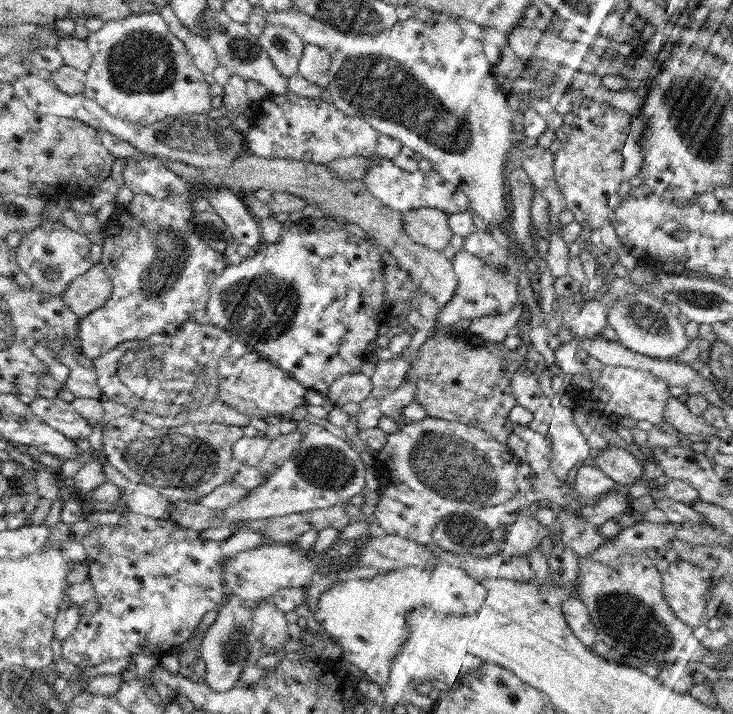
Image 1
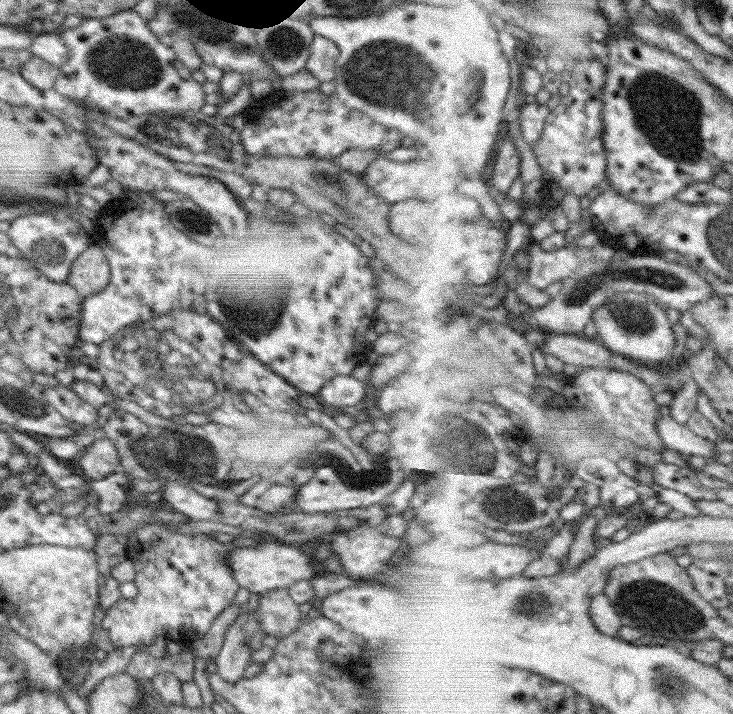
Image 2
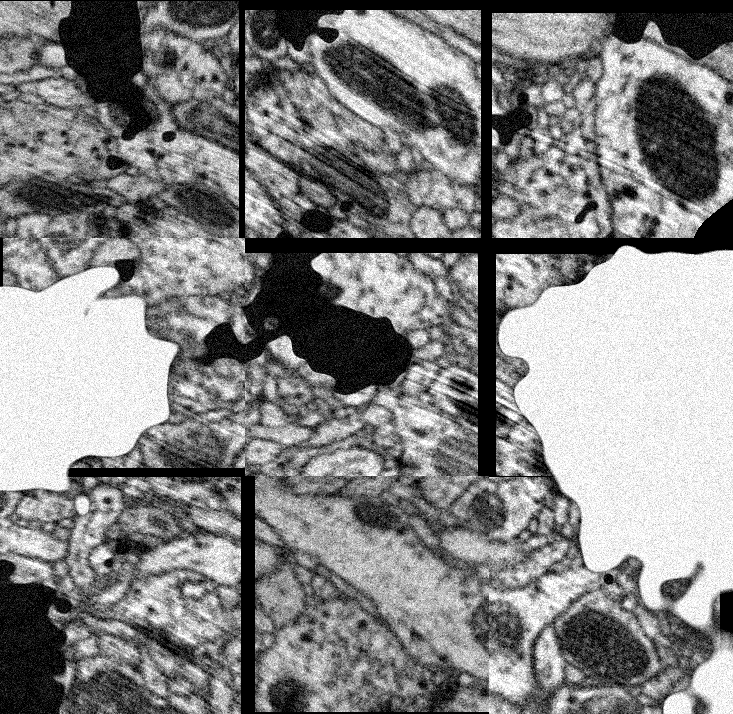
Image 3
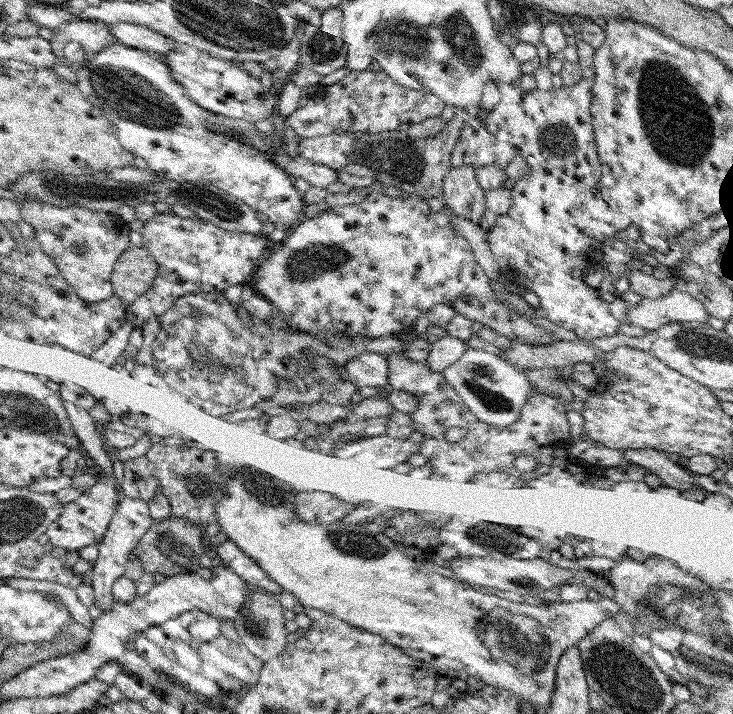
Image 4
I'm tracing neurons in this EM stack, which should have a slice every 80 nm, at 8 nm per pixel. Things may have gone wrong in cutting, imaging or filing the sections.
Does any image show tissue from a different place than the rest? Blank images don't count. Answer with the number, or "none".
none

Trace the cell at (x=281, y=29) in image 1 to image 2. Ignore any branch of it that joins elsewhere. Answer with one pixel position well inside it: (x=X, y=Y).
(x=288, y=42)

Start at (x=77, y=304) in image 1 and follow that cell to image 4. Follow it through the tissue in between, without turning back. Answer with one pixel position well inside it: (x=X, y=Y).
(x=133, y=275)

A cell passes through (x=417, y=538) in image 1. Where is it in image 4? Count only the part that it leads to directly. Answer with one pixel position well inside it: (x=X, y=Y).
(x=541, y=431)

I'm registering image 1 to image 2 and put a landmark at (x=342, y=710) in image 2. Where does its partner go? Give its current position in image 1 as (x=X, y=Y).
(x=332, y=713)

